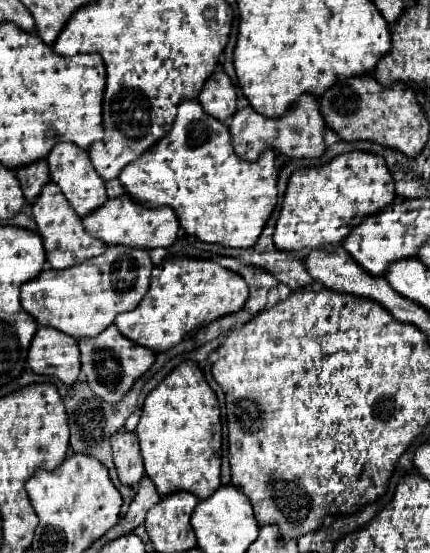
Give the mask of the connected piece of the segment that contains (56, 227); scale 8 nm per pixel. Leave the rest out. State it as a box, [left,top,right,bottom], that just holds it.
[31,182,105,270]

